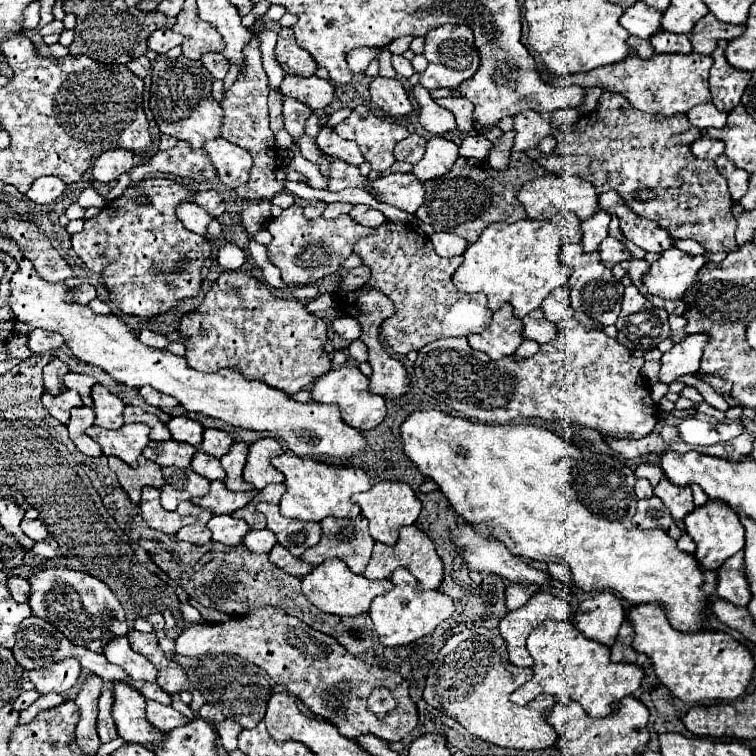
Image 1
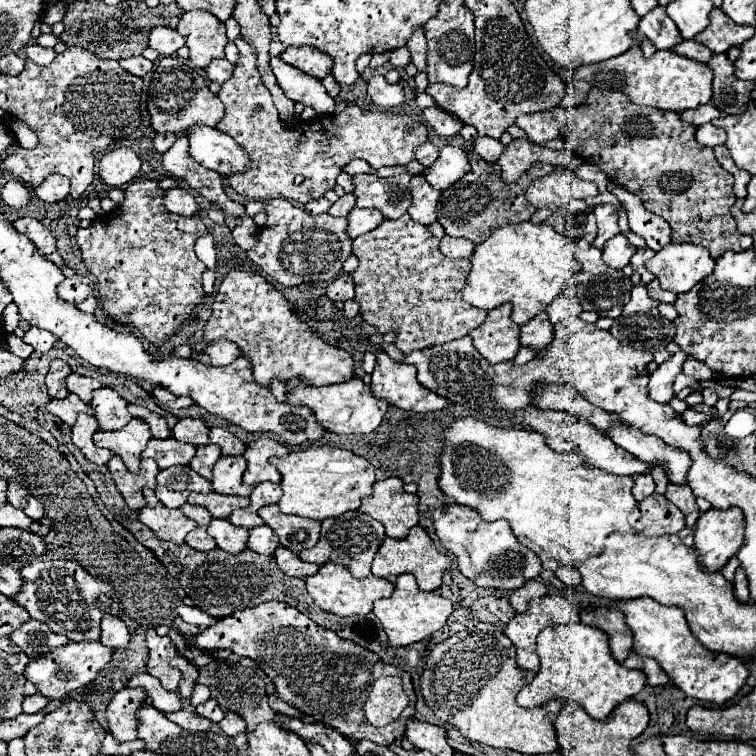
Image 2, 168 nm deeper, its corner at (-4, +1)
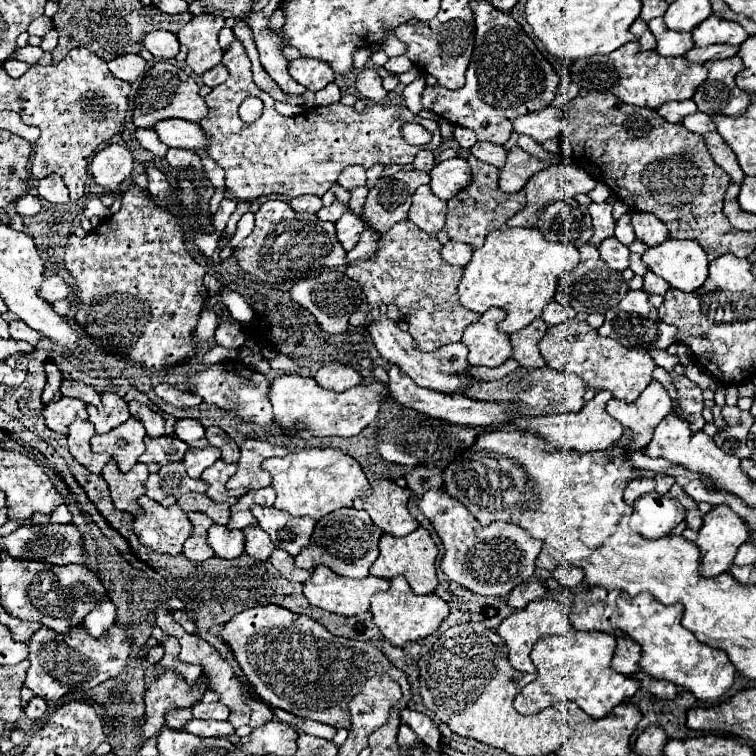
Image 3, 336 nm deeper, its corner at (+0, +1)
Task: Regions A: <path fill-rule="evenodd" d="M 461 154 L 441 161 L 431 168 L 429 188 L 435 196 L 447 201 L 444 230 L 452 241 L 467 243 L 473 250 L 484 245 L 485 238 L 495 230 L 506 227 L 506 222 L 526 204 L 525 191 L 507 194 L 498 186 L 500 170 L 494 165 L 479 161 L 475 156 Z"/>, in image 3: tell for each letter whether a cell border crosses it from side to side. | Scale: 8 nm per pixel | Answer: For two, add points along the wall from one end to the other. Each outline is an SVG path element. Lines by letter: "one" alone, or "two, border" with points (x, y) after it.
A: two, border (467, 157), (471, 176), (470, 181), (448, 202)

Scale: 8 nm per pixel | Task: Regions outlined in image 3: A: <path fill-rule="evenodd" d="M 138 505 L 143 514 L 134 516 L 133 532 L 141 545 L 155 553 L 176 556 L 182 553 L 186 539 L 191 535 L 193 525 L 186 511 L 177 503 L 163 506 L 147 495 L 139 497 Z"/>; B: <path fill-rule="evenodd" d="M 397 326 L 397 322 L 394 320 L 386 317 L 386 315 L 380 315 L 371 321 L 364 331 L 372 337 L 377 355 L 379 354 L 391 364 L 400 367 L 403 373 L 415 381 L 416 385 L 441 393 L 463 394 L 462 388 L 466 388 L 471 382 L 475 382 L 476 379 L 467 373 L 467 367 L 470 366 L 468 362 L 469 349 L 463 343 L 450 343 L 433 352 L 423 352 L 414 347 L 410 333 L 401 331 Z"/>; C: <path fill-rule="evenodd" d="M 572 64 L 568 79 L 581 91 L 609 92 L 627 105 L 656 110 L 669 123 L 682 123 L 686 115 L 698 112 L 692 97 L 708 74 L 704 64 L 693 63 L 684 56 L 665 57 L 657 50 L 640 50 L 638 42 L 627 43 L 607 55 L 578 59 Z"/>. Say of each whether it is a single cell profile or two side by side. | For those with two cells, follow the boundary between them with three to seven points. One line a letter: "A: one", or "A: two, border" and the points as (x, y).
A: one
B: one
C: two, border (691, 99), (668, 101), (655, 109)

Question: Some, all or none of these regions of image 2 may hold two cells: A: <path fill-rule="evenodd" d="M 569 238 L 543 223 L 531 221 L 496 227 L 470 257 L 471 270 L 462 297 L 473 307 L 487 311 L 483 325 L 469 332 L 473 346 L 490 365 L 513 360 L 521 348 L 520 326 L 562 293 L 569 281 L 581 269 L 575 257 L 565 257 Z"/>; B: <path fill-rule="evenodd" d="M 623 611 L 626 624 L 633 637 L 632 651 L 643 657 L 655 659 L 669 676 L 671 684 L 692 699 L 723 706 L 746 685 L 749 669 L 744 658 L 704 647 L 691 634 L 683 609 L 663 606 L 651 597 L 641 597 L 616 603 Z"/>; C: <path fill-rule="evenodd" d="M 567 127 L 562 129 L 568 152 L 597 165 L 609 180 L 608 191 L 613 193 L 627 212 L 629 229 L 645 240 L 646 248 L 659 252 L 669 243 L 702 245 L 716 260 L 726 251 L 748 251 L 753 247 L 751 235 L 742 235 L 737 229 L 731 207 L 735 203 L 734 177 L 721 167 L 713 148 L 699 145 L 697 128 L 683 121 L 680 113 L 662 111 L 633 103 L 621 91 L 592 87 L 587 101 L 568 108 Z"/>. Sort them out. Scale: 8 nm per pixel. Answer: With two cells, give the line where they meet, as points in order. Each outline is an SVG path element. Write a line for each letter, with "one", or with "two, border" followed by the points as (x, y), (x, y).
A: two, border (488, 312), (499, 304), (507, 302), (511, 306), (510, 318), (519, 326)
B: one
C: two, border (611, 182), (620, 184), (634, 193), (650, 212), (660, 216), (670, 226), (672, 241)

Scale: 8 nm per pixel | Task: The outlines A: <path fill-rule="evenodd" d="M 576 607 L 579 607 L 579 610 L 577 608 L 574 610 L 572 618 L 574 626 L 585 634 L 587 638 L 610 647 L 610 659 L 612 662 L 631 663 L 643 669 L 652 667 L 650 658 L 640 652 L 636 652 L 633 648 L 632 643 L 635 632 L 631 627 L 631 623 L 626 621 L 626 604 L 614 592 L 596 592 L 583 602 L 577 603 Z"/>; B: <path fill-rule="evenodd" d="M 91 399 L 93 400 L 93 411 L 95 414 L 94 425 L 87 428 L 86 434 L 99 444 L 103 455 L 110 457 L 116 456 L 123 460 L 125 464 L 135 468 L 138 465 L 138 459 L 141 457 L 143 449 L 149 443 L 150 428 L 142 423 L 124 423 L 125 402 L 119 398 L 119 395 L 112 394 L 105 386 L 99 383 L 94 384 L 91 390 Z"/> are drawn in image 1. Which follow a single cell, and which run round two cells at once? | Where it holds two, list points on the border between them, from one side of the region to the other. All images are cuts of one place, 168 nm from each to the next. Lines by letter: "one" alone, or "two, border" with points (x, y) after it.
A: two, border (625, 620), (620, 625), (614, 642), (609, 646)
B: two, border (124, 424), (115, 429), (94, 425)

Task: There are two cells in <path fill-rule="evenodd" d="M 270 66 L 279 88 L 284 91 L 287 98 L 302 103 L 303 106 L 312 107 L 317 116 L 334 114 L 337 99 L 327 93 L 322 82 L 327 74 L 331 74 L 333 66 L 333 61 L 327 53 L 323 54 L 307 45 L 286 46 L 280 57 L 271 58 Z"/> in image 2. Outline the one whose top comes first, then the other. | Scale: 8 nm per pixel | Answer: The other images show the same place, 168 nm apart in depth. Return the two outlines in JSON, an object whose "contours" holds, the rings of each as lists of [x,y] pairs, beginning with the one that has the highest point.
{"contours":[[[[286,46],[285,51],[280,55],[280,59],[287,64],[301,69],[307,75],[323,80],[327,74],[331,74],[333,61],[327,53],[315,50],[310,46]]],[[[280,57],[271,58],[270,66],[279,88],[287,98],[312,107],[317,116],[334,114],[337,99],[327,93],[322,80],[283,62]]]]}

